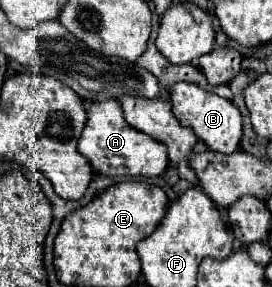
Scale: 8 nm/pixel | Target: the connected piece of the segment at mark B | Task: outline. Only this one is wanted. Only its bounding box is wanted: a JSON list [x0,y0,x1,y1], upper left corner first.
[169,81,243,153]

